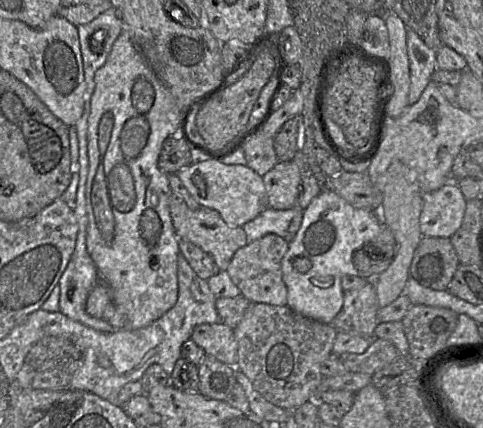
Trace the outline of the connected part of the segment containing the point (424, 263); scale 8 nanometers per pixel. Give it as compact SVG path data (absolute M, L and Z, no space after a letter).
M422 237L409 268L409 277L433 290L447 290L460 262L449 238Z

